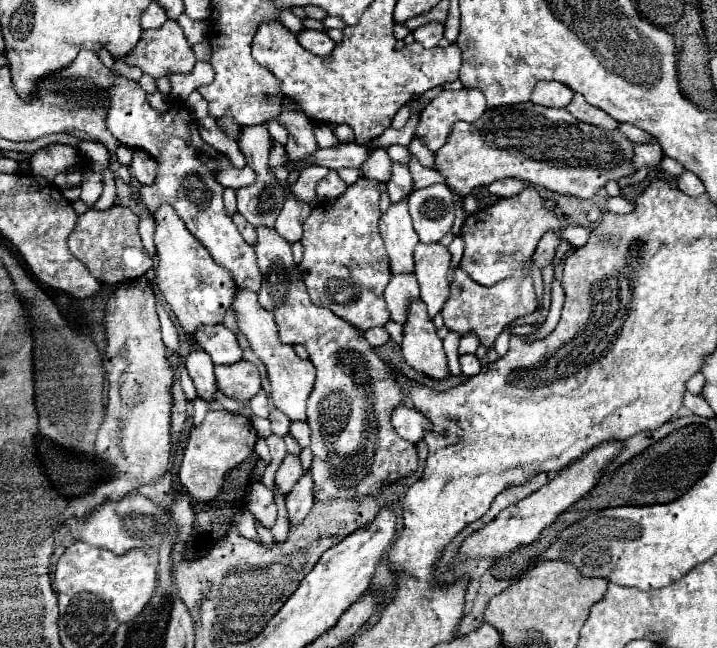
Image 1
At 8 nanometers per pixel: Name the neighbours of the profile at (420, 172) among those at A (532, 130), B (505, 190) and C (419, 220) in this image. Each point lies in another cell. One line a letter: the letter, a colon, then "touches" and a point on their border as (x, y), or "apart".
A: touches (442, 175)
B: apart
C: touches (429, 185)

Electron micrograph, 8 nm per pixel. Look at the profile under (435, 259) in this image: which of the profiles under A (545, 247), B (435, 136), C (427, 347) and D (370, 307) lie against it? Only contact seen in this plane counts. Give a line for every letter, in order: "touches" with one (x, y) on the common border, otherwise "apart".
A: touches (446, 300)
B: apart
C: touches (426, 309)
D: apart

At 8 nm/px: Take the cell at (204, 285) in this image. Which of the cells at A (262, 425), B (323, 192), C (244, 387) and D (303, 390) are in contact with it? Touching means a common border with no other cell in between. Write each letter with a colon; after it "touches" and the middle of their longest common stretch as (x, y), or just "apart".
A: apart
B: apart
C: apart
D: touches (233, 297)

